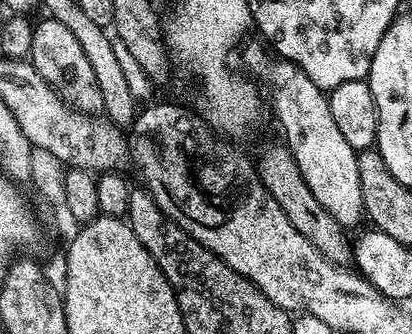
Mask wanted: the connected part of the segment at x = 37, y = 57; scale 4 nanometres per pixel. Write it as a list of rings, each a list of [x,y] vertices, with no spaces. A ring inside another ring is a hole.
[[[52,19],[37,21],[33,27],[31,51],[28,60],[39,71],[42,79],[53,88],[71,108],[83,113],[97,115],[102,112],[103,95],[99,91],[99,83],[95,83],[95,71],[91,71],[91,62],[83,47],[79,47],[79,39],[63,27],[63,23]]]

